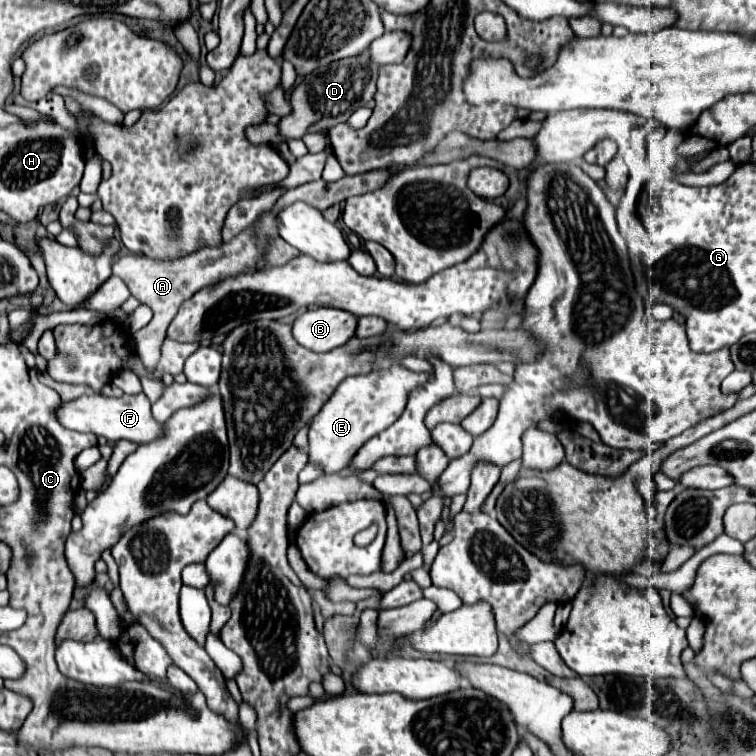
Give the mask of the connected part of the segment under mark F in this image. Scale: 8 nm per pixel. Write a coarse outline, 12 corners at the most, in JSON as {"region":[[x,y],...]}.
{"region":[[98,393],[58,409],[74,431],[138,445],[164,435],[144,393]]}

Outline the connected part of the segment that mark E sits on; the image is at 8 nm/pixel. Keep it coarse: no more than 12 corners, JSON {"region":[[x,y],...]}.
{"region":[[428,375],[346,377],[310,423],[310,463],[348,467]]}

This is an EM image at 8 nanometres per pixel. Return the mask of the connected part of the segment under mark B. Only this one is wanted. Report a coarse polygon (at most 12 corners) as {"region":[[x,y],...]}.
{"region":[[308,309],[292,337],[328,353],[354,337],[356,317],[342,309]]}

